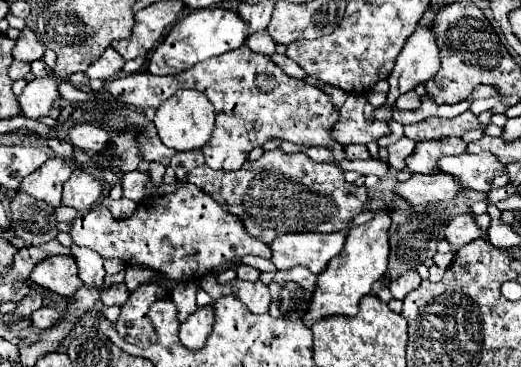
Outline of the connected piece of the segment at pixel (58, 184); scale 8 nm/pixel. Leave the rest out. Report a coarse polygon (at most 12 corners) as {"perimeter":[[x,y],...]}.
{"perimeter":[[50,157],[20,189],[50,207],[62,205],[72,163]]}

